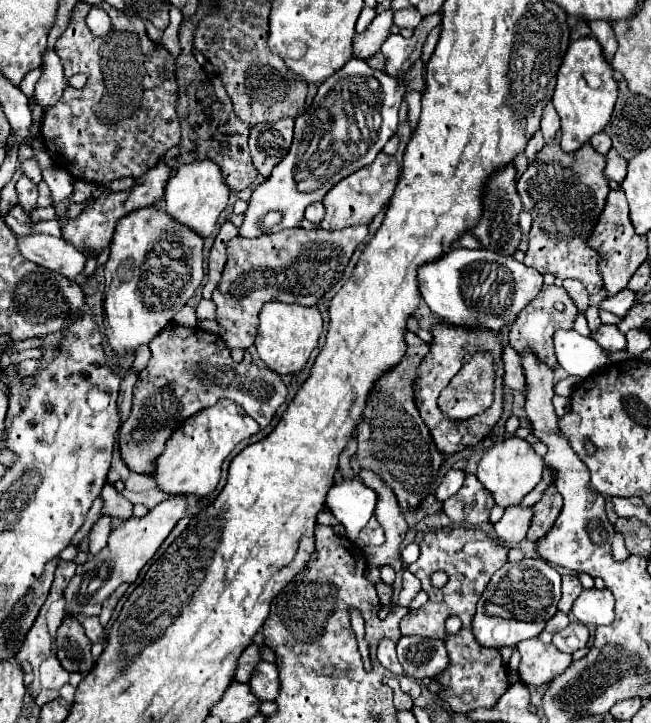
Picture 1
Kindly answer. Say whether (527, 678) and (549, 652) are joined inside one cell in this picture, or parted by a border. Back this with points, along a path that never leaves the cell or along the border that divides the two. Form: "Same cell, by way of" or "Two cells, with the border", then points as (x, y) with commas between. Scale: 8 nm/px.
Same cell, by way of (538, 666)

